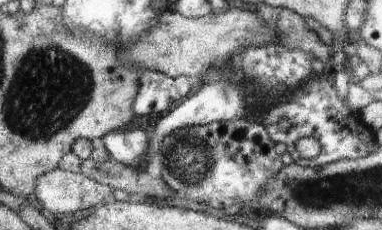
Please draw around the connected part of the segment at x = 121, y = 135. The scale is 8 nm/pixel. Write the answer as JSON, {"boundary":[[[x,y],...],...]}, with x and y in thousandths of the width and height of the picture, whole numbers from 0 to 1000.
{"boundary":[[[369,561],[304,570],[275,587],[262,630],[288,665],[291,691],[369,735],[387,665],[387,587]]]}

